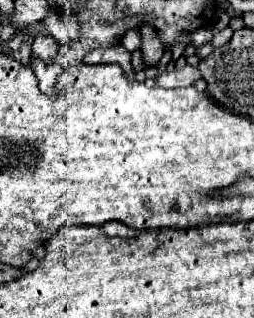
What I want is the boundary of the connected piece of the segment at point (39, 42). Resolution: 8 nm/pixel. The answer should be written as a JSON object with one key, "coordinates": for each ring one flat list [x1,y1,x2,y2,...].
{"coordinates":[[39,36,39,38,35,38,35,42,33,42,33,58,43,58,43,60,47,60,47,62,51,62,51,58,55,56,55,52,57,52,57,40,55,38,51,38,51,36]]}

